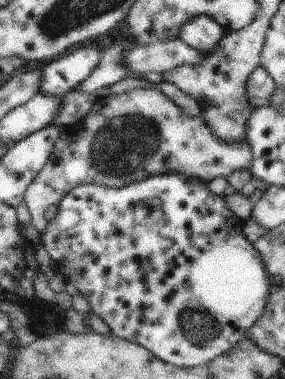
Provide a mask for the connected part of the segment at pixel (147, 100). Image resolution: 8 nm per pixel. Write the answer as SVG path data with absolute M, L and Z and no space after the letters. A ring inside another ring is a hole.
M135 88L115 96L111 94L98 97L86 119L79 120L73 127L62 129L45 165L26 187L24 201L30 211L33 227L41 233L48 224L45 209L51 205L58 205L72 189L81 184L127 187L129 183L137 183L153 175L167 173L185 174L188 178L197 178L208 185L215 177L227 178L236 169L245 168L245 171L250 172L252 159L252 149L247 141L232 144L222 142L212 135L211 128L203 117L187 117L159 89Z

